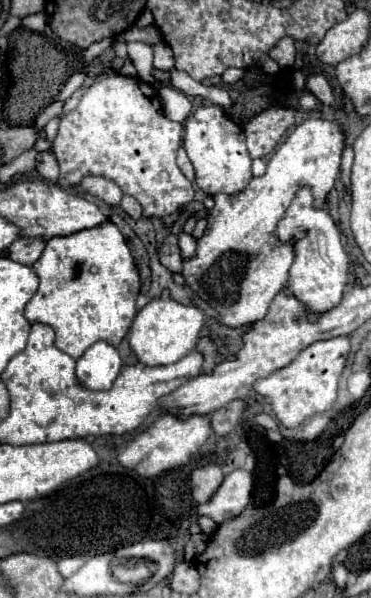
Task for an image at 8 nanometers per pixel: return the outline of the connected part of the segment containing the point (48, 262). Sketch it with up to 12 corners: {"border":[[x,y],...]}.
{"border":[[113,222],[47,240],[31,324],[119,346],[139,272]]}

